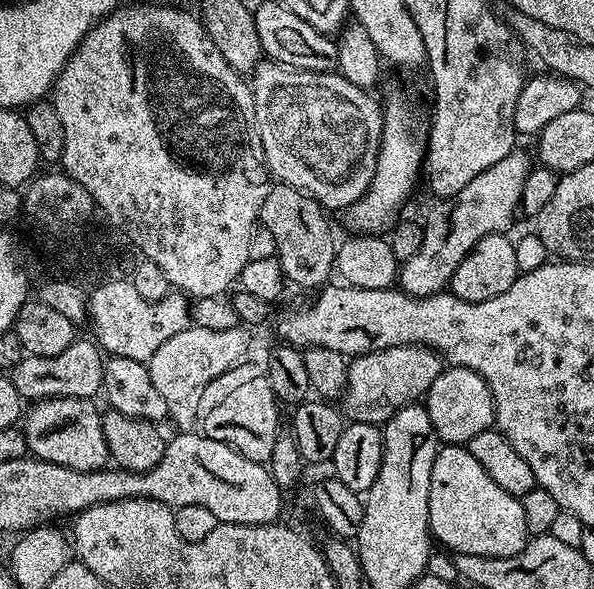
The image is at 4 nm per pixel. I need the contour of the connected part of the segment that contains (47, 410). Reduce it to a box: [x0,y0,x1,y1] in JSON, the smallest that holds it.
[22,397,110,471]

